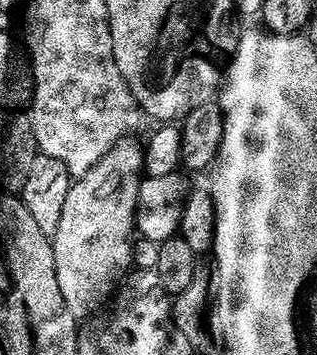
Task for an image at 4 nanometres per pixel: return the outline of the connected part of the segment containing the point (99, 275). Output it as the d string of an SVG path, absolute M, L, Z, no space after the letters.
M124 138L116 142L112 148L83 176L72 179L69 194L65 194L65 207L61 209L61 222L57 222L55 235L50 237L49 243L53 246L53 262L57 262L57 287L61 289L61 298L65 298L65 306L69 314L75 316L76 321L83 322L96 315L110 301L113 293L118 289L122 279L132 267L131 245L135 231L135 207L137 206L137 190L139 182L144 175L143 170L143 149L144 145L135 141L135 138Z

